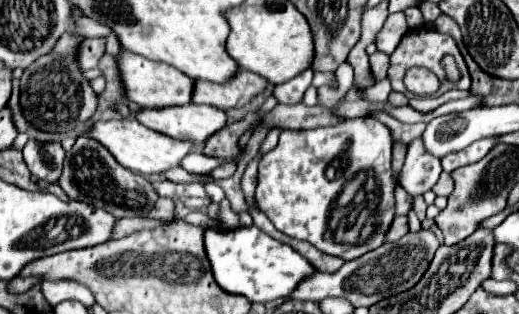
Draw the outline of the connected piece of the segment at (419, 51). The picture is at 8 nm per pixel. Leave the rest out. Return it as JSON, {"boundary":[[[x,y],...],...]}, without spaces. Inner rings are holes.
{"boundary":[[[426,27],[408,31],[408,33],[404,35],[404,39],[400,41],[398,49],[390,55],[388,77],[390,77],[390,81],[392,81],[392,89],[394,89],[394,91],[406,93],[406,87],[404,87],[404,81],[402,81],[402,79],[404,79],[404,73],[406,73],[410,67],[426,67],[426,69],[430,69],[430,71],[440,79],[442,85],[440,85],[440,89],[434,93],[434,97],[438,97],[438,95],[442,95],[442,93],[446,93],[446,91],[450,91],[450,89],[470,89],[470,73],[468,73],[468,67],[466,67],[460,51],[458,51],[456,41],[454,41],[450,35],[444,35],[444,33],[438,33],[438,31],[428,31]],[[444,55],[452,55],[452,57],[456,59],[456,63],[458,63],[458,69],[462,71],[462,79],[460,79],[460,83],[456,83],[456,85],[446,81],[446,73],[444,73],[444,69],[442,69],[442,65],[440,65],[440,59],[442,59]]]}

